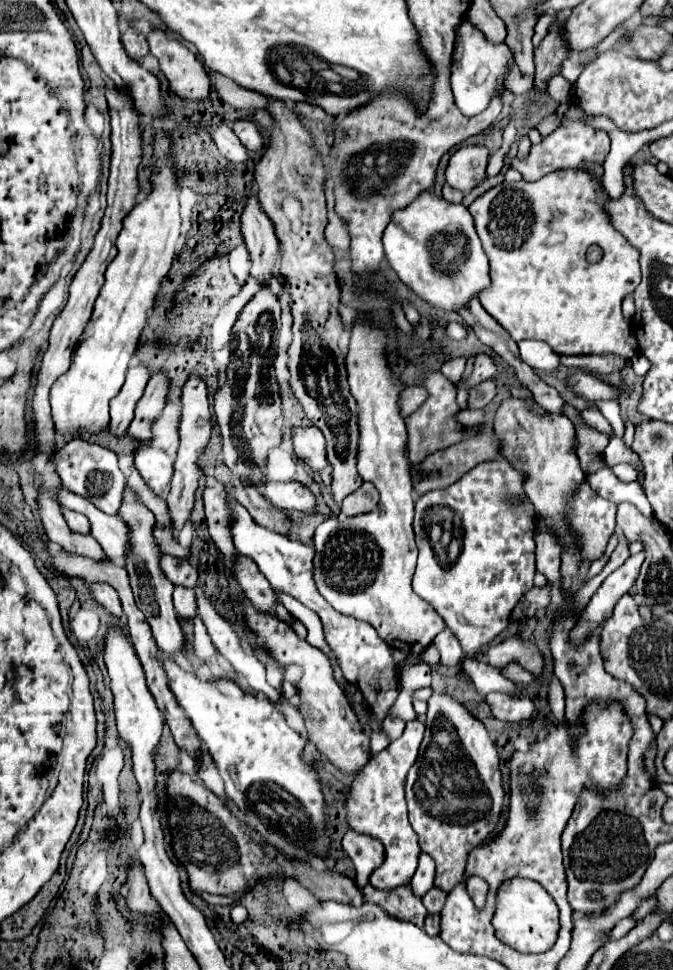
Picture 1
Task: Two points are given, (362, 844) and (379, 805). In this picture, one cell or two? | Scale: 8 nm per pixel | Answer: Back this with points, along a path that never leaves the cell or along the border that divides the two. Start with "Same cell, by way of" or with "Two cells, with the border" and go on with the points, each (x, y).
Two cells, with the border (349, 829), (355, 829), (360, 833), (367, 833), (383, 843), (385, 861), (380, 868), (377, 868), (371, 874), (370, 883)

